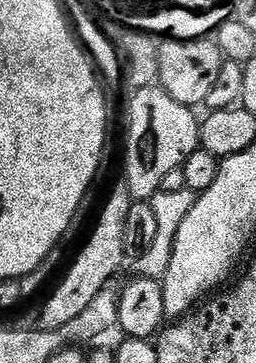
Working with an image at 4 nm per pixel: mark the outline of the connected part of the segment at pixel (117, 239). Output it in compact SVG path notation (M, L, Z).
M124 183L110 193L86 246L74 257L70 270L49 290L50 298L42 305L42 314L39 315L37 324L48 331L56 331L60 327L68 327L76 315L80 315L88 308L88 303L96 299L96 295L107 292L110 280L122 269L122 260L128 257L126 244L124 243L124 223L128 220L128 211L134 205L135 200L130 196L130 189Z

